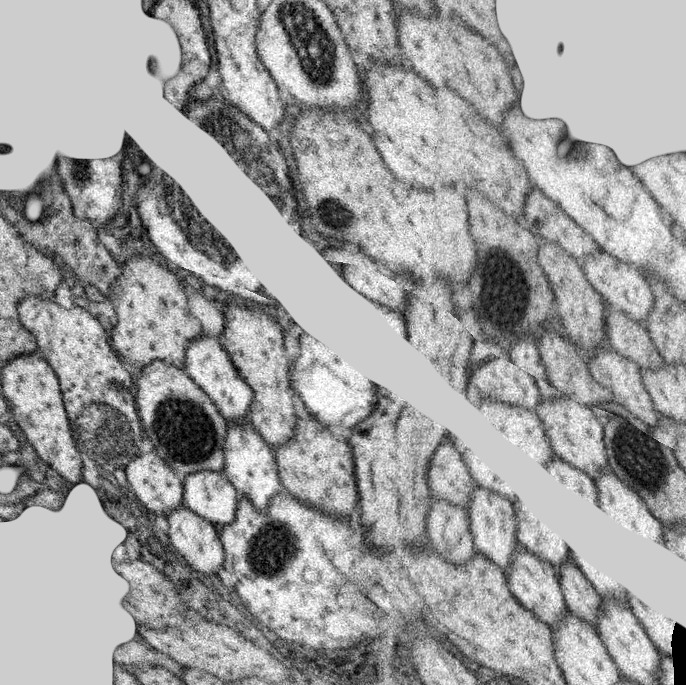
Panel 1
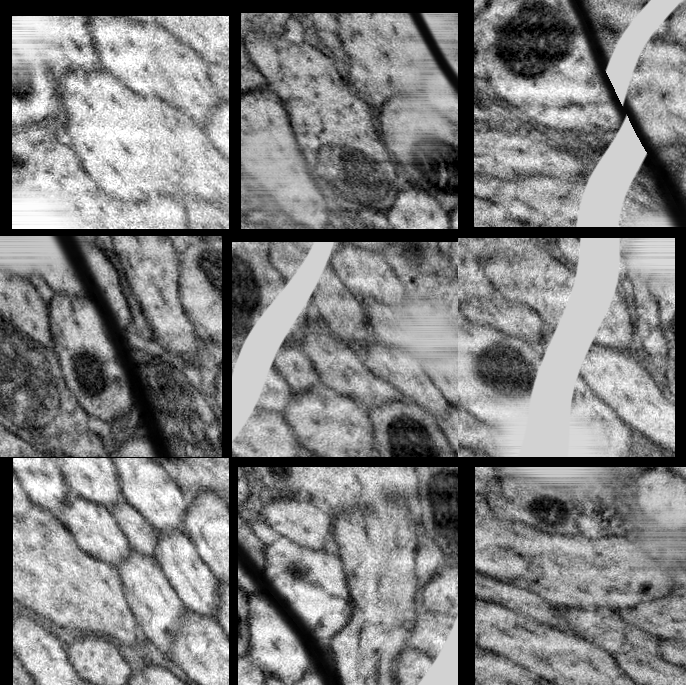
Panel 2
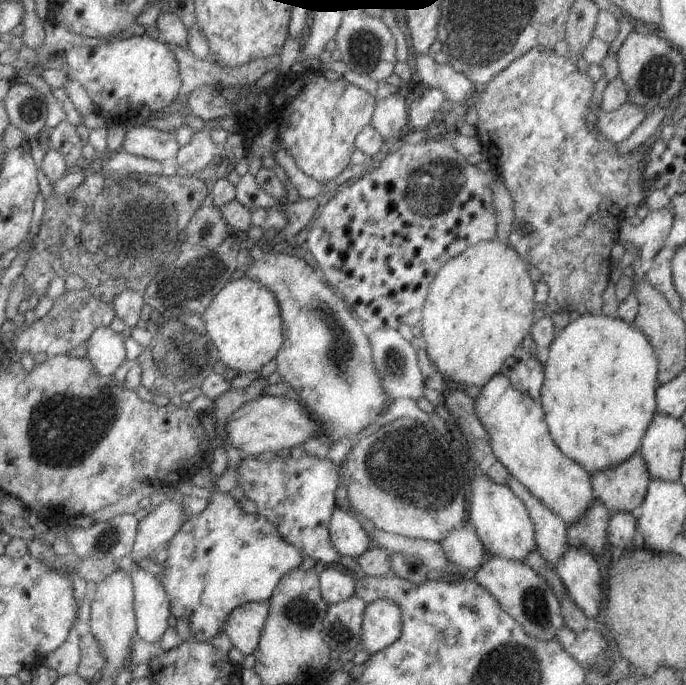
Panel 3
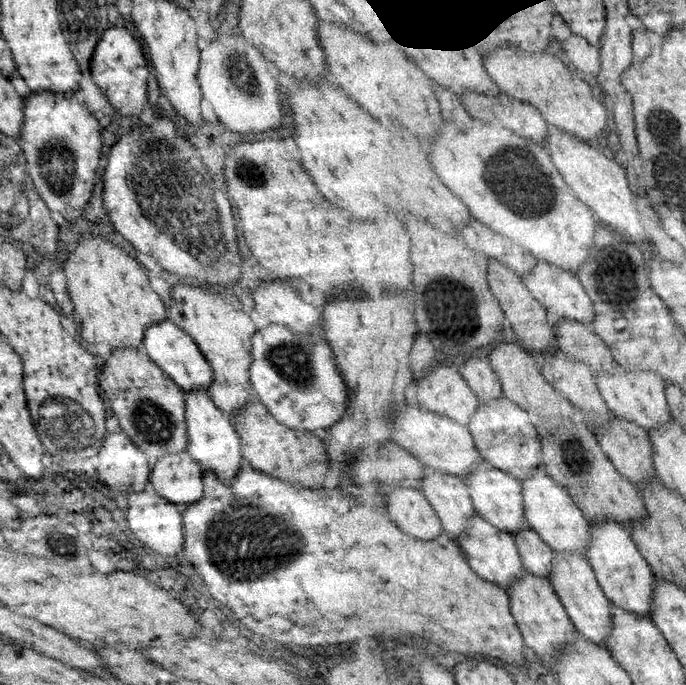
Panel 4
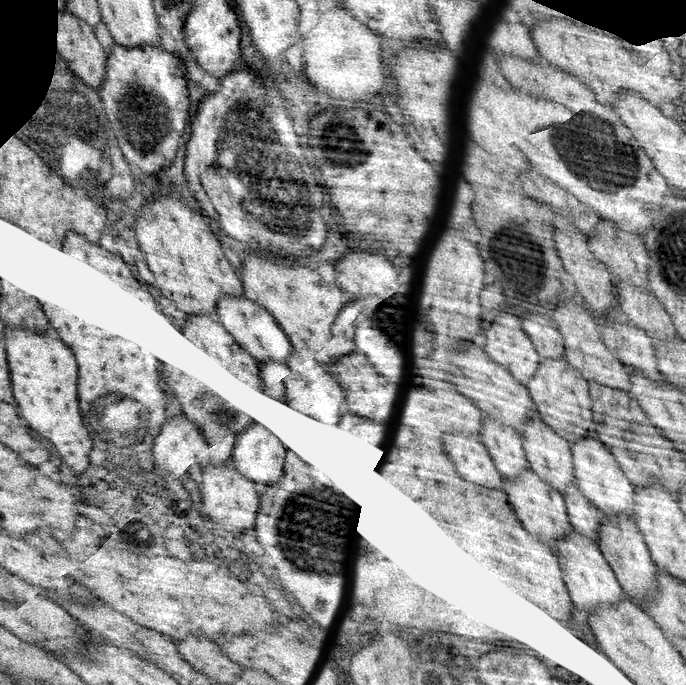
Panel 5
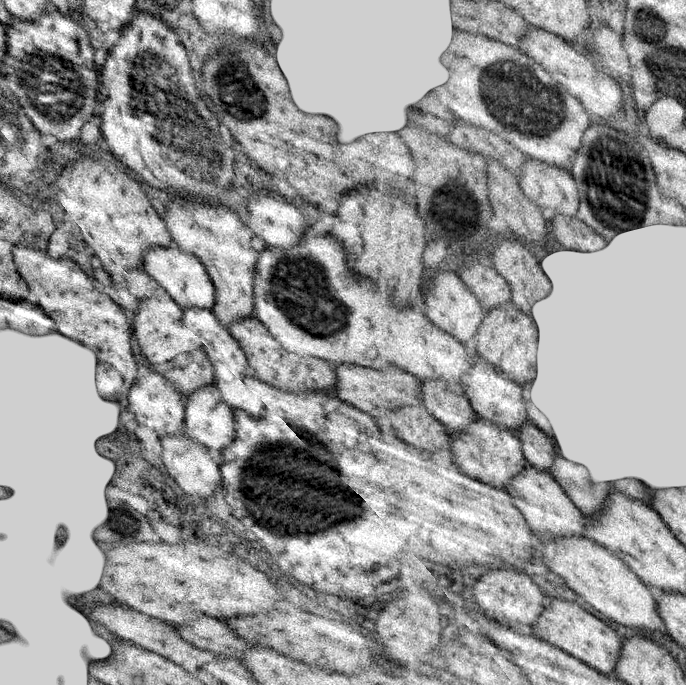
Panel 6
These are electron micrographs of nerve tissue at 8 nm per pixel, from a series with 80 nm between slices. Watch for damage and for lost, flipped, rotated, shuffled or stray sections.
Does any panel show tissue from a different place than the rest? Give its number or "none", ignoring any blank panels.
3

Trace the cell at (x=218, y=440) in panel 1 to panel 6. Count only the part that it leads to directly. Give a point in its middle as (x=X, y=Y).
(x=173, y=346)

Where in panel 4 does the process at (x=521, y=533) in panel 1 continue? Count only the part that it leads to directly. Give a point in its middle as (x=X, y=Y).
(x=498, y=496)

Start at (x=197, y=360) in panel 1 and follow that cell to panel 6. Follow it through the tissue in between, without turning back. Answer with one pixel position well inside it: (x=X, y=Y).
(x=184, y=278)

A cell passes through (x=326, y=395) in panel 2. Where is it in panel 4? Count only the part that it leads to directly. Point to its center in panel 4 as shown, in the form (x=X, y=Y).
(x=503, y=431)

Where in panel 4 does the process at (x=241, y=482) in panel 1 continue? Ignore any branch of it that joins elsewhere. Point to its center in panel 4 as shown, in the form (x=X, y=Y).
(x=211, y=439)

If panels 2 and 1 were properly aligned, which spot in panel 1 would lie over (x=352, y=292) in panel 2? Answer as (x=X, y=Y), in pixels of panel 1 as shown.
(x=592, y=285)

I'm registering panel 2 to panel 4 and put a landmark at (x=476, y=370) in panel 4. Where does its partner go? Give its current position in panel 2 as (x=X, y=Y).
(x=287, y=350)

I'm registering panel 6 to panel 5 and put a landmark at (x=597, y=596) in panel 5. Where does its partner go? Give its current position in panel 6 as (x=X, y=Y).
(x=566, y=539)

